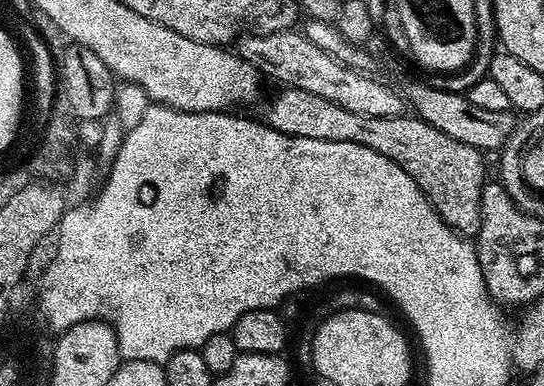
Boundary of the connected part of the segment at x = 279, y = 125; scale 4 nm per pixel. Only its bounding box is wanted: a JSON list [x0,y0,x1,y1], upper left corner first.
[262,87,486,239]

